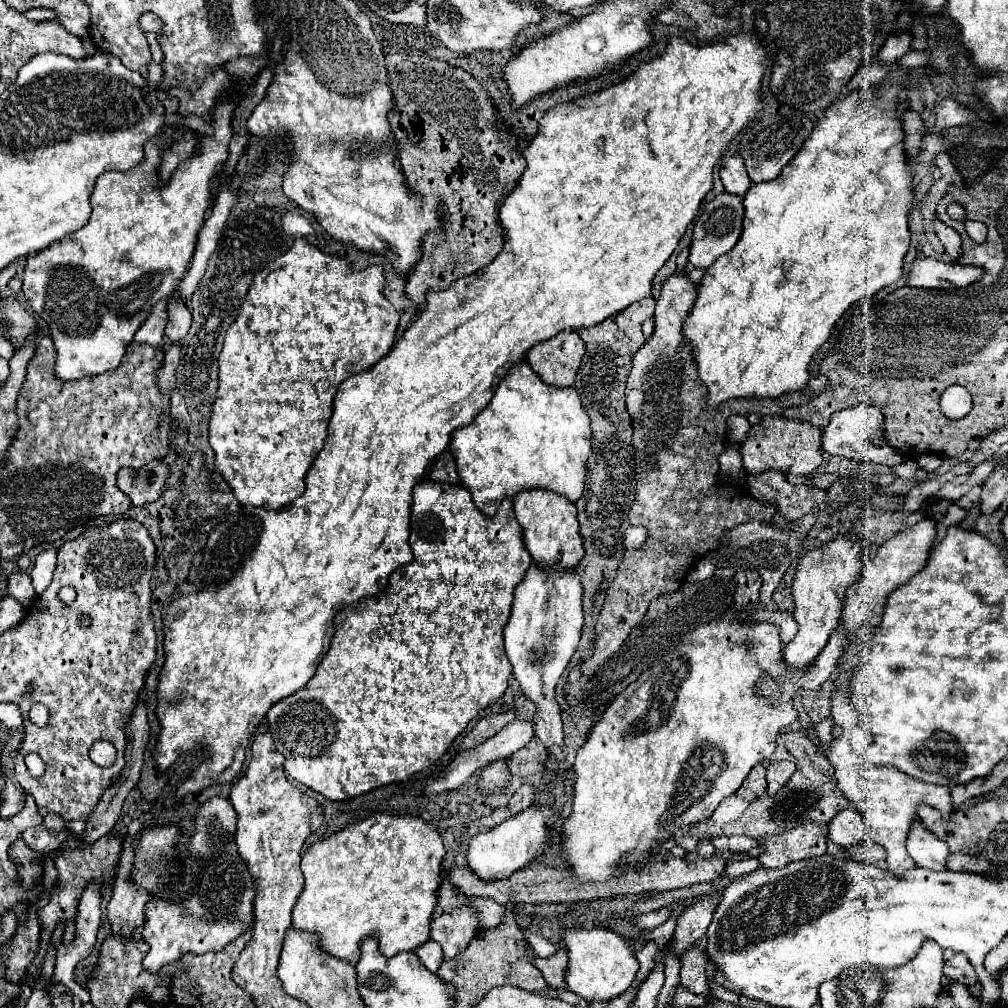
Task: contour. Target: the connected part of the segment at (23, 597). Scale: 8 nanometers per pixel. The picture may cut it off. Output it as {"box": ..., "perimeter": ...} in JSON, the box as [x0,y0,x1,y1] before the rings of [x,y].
{"box":[8,572,36,608],"perimeter":[[[16,572],[8,576],[8,596],[16,598],[24,608],[30,608],[36,592],[32,588],[32,578],[26,572]]]}

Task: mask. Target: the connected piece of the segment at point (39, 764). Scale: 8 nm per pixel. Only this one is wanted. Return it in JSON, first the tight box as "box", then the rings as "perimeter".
{"box":[26,754,44,778],"perimeter":[[[36,754],[26,756],[26,766],[28,766],[28,772],[32,778],[40,778],[44,772],[44,762]]]}

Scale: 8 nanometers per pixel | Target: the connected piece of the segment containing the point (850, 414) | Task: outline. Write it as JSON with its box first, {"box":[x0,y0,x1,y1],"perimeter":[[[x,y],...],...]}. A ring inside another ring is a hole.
{"box":[822,404,898,466],"perimeter":[[[858,404],[854,408],[832,414],[830,424],[822,430],[822,450],[832,456],[870,460],[876,464],[894,466],[894,452],[898,450],[892,446],[880,446],[884,440],[884,430],[880,430],[880,416],[882,412],[876,406],[868,406],[868,404]]]}

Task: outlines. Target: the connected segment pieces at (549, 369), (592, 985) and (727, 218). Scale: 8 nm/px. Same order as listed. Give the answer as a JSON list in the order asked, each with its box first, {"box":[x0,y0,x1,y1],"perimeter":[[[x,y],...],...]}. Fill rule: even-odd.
[{"box":[526,330,584,386],"perimeter":[[[562,330],[562,334],[532,346],[526,354],[530,368],[552,386],[572,386],[582,356],[584,342],[576,330]]]},{"box":[564,926,638,1002],"perimeter":[[[576,926],[572,930],[564,930],[564,950],[568,954],[568,968],[564,974],[566,988],[580,996],[586,1002],[594,1000],[610,1000],[624,994],[638,972],[638,960],[634,950],[634,940],[616,934],[610,928],[594,926]]]},{"box":[690,192,744,268],"perimeter":[[[724,192],[724,194],[716,196],[712,202],[708,202],[694,226],[690,264],[696,268],[708,268],[716,258],[730,252],[742,234],[742,218],[744,218],[744,206],[742,206],[742,198],[738,198],[738,196]]]}]

